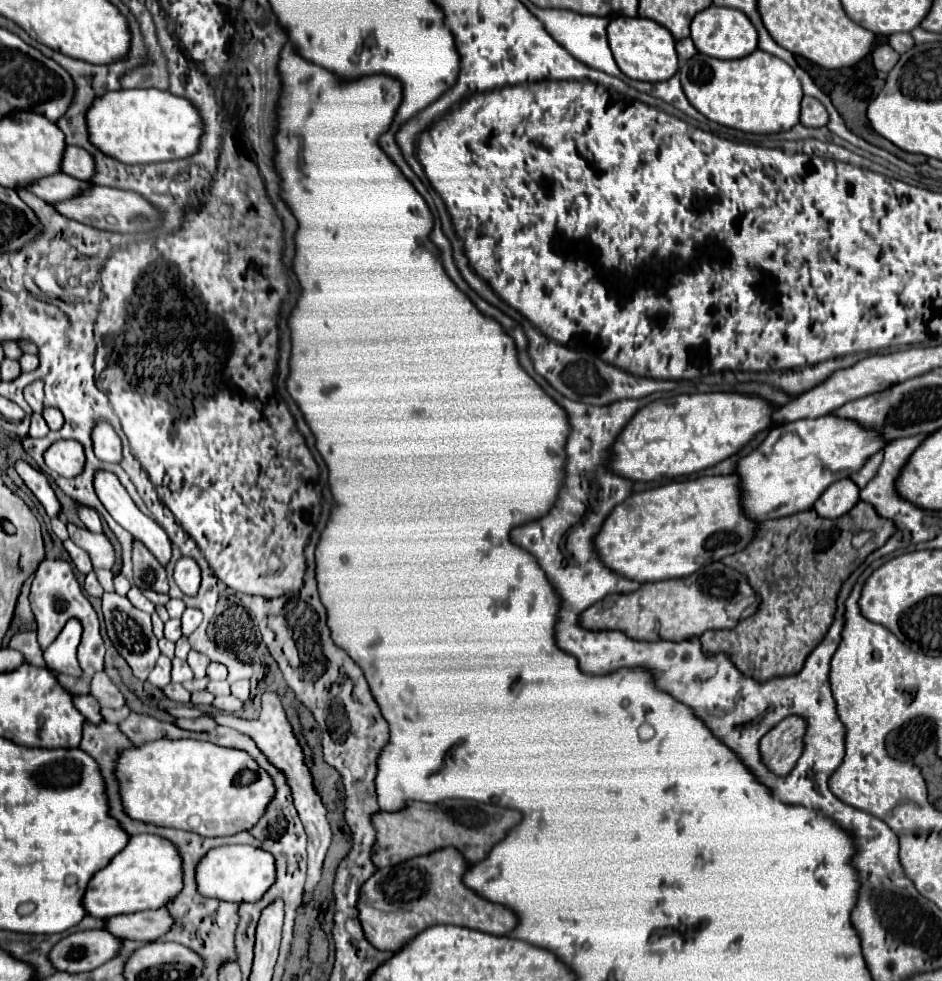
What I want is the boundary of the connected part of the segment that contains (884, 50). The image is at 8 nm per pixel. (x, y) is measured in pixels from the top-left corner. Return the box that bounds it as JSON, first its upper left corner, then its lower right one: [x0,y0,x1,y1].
[872,44,900,72]

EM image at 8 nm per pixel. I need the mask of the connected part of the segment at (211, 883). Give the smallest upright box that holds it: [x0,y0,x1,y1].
[196,846,276,902]

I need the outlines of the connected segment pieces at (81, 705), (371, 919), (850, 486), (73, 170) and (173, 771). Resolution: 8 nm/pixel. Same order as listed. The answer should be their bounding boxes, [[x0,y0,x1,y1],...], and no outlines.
[[72,694,102,724],[360,848,518,952],[814,478,860,518],[62,146,96,180],[116,740,276,838]]

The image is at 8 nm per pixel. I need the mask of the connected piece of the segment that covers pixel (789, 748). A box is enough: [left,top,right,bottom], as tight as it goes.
[760,716,806,774]

